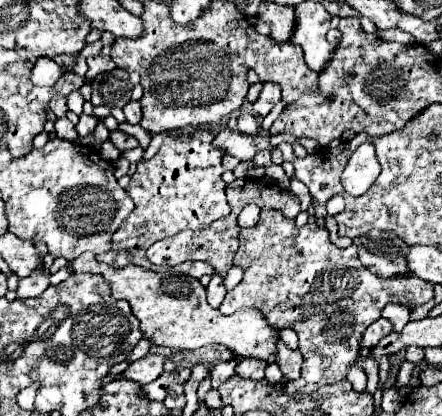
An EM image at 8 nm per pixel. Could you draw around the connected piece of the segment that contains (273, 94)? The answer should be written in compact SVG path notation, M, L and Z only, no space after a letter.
M263 83L263 91L261 91L259 99L253 103L253 107L255 107L257 115L265 117L279 99L281 99L281 89L279 89L279 85L275 85L275 83Z

